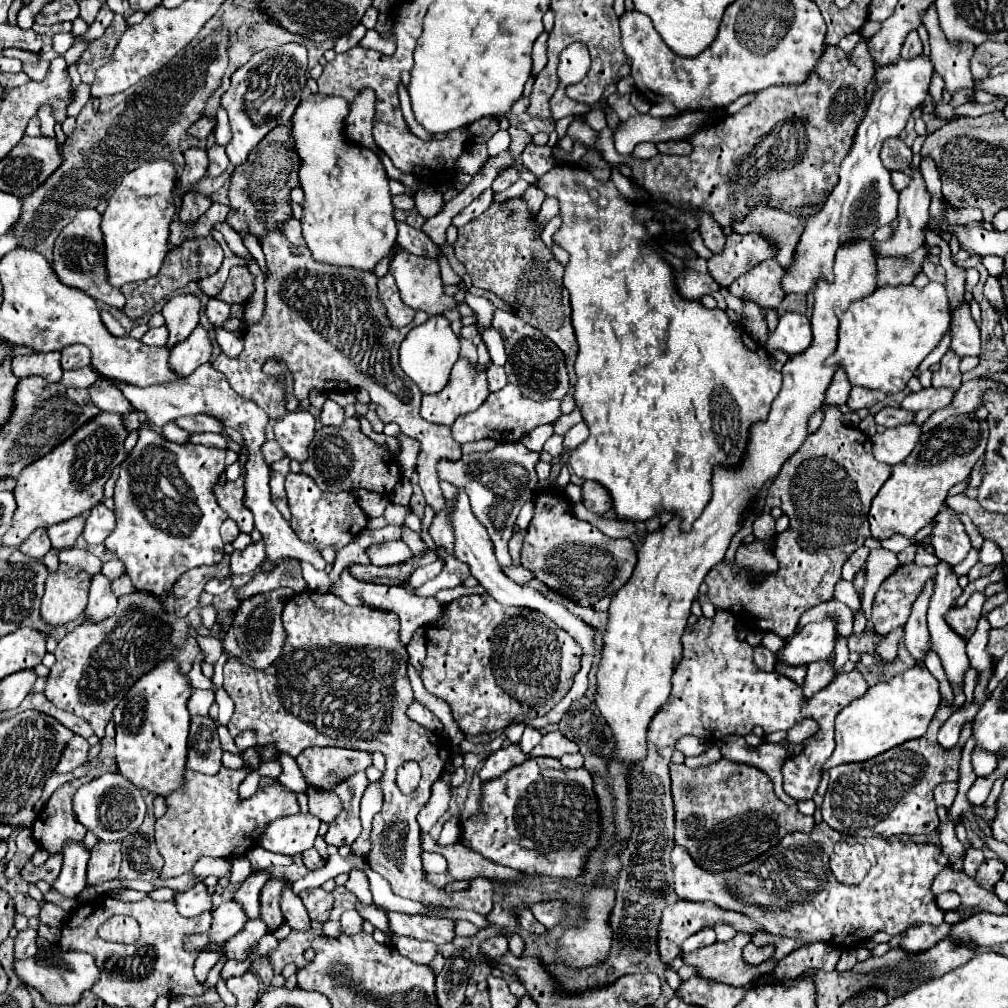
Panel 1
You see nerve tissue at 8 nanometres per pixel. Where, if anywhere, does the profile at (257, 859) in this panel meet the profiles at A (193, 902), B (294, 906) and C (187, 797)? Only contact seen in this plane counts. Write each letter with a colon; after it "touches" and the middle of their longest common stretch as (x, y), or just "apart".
A: apart
B: apart
C: touches (251, 849)

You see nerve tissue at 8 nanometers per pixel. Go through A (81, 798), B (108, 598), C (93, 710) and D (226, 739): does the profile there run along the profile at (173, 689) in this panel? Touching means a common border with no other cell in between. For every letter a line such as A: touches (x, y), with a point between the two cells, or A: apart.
A: touches (128, 780)
B: apart
C: touches (135, 682)
D: apart

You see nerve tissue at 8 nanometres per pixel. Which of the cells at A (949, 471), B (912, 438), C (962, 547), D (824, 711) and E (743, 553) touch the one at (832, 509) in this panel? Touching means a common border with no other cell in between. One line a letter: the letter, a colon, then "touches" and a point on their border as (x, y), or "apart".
A: touches (873, 499)
B: touches (875, 457)
C: apart
D: touches (730, 613)
E: touches (777, 562)

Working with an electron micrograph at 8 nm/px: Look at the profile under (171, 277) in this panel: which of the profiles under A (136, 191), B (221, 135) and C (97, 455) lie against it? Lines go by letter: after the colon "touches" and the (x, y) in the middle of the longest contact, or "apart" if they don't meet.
A: touches (150, 276)
B: apart
C: apart

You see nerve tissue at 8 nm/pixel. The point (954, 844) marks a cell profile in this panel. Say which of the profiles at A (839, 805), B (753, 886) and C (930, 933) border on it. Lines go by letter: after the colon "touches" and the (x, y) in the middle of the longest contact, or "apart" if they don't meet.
A: touches (938, 817)
B: touches (944, 854)
C: apart

